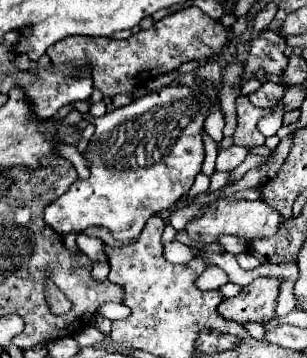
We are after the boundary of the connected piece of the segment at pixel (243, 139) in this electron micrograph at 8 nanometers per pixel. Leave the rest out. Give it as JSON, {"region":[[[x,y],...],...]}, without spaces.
{"region":[[[246,96],[236,98],[236,112],[238,112],[238,126],[234,132],[234,144],[246,148],[264,146],[264,134],[258,130],[258,120],[272,114],[272,108],[262,110],[254,108]]]}

